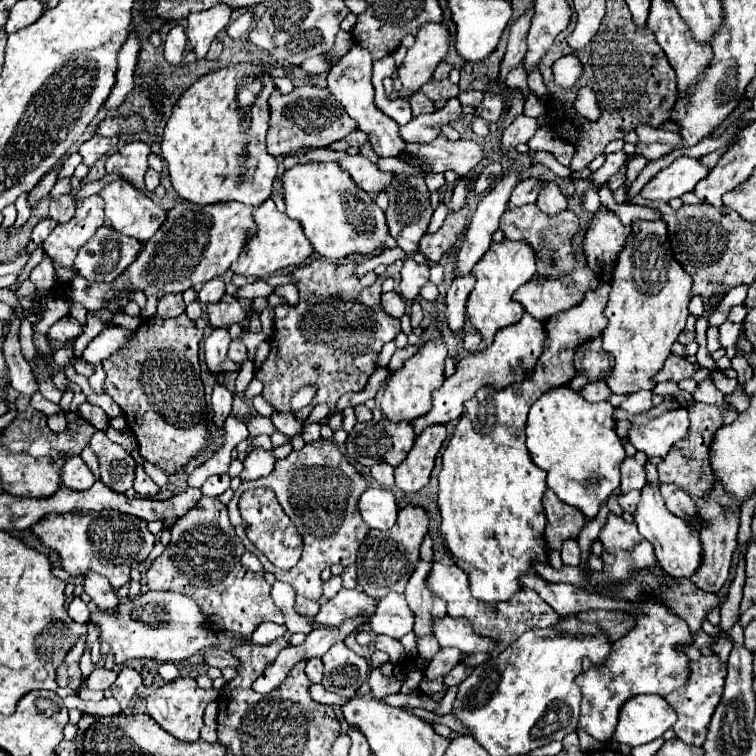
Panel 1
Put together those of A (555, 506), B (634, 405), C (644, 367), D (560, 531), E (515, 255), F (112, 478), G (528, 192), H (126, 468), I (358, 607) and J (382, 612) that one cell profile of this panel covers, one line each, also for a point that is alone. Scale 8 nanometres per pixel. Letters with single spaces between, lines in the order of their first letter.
A D
B
C
E
F H
G
I
J

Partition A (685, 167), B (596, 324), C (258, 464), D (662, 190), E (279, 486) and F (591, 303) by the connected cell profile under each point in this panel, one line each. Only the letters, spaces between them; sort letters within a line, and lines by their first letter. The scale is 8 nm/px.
A D
B F
C
E

